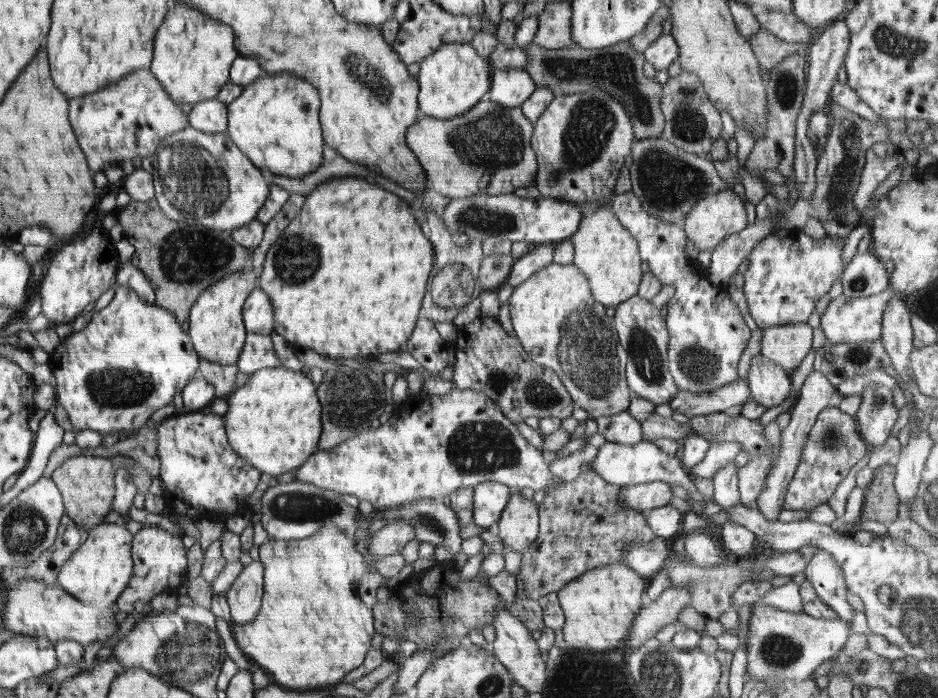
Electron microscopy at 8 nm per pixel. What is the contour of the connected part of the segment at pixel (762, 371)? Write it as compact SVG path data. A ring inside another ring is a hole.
M762 354L752 358L747 381L752 399L768 409L780 406L790 394L790 373Z

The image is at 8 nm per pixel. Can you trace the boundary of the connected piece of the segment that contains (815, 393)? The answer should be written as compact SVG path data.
M812 371L806 378L802 389L798 393L797 402L794 409L790 410L791 420L786 428L781 430L781 449L776 462L772 464L769 477L765 487L761 490L761 494L757 498L756 507L764 515L766 520L778 520L778 514L782 512L784 497L793 479L797 464L800 462L801 450L805 446L810 429L814 426L818 414L826 407L837 404L840 395L836 391L836 386L827 382L825 376L820 371Z

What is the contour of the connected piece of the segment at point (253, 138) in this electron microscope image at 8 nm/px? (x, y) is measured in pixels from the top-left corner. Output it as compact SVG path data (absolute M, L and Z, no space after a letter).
M275 74L246 85L238 98L227 104L227 134L232 143L260 170L288 178L303 178L323 160L323 132L318 114L320 98L314 86L294 74Z

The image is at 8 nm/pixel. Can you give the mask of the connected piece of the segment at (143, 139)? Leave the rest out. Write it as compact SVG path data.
M146 68L135 70L124 76L114 85L99 89L98 92L73 98L71 102L71 126L75 130L79 146L93 171L103 171L111 163L127 166L133 158L150 157L164 138L185 130L189 125L189 116L182 112L180 104L174 102L163 86L157 82L152 71Z

